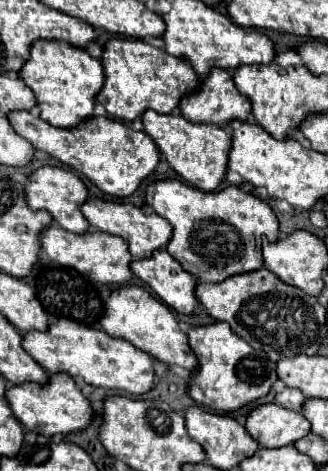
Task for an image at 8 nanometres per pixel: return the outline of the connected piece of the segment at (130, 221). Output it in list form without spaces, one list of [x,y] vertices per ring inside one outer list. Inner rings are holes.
[[[89,199],[81,205],[81,211],[85,215],[85,219],[89,221],[91,229],[99,229],[103,233],[111,233],[111,235],[119,235],[129,243],[131,255],[135,259],[147,259],[153,255],[153,251],[165,247],[171,239],[171,225],[167,223],[167,219],[159,217],[157,213],[149,213],[145,215],[143,209],[129,205],[129,203],[113,203],[113,201],[103,201],[103,199]]]

